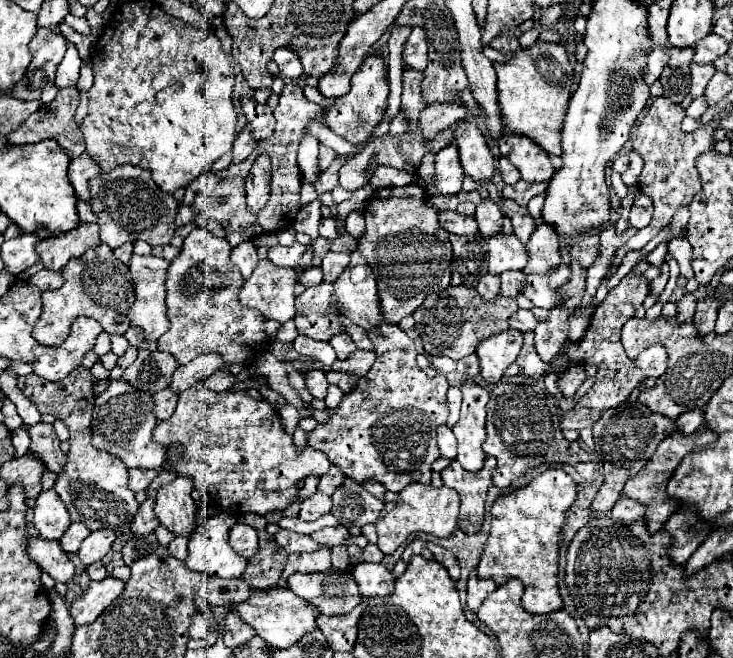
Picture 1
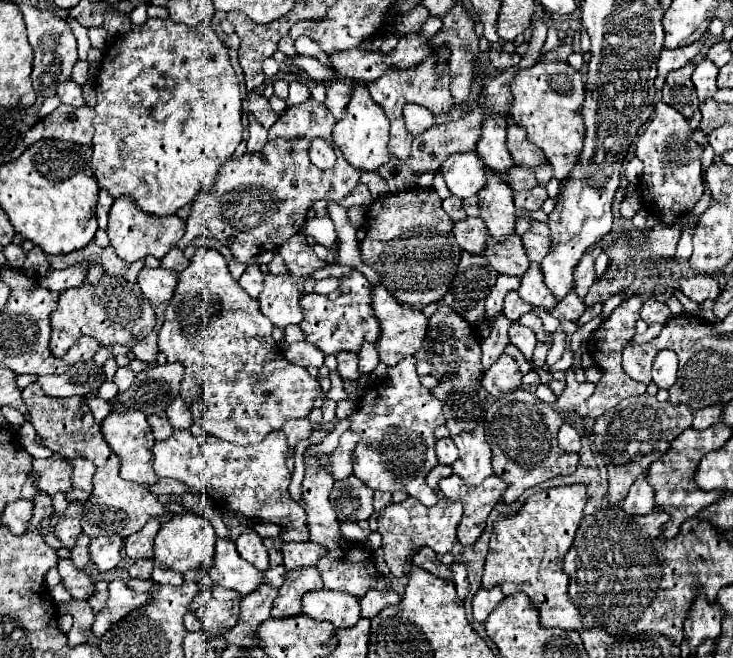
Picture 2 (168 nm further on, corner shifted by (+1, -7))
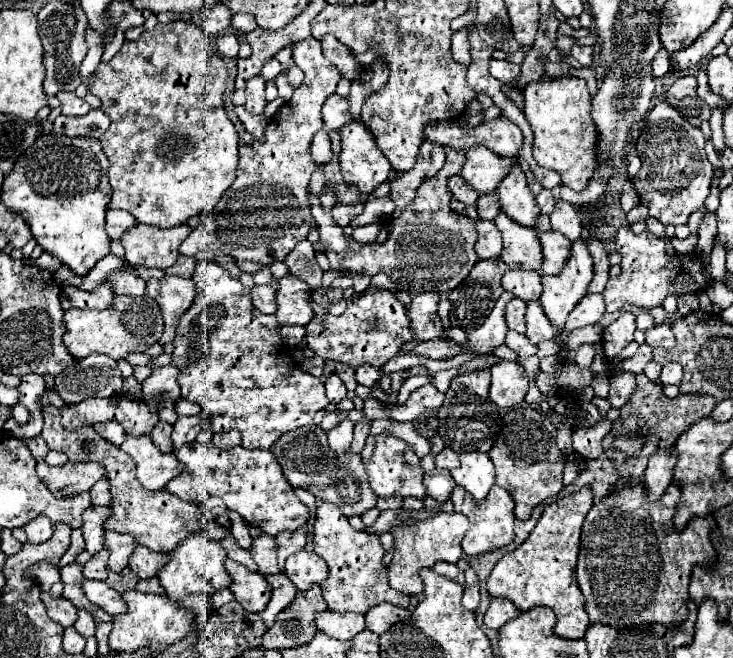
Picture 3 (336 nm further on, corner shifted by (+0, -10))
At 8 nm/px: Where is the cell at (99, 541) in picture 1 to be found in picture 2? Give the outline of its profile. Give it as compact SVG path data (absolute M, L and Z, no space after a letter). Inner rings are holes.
M118 535L96 537L90 543L90 559L98 571L114 569L120 561L120 551L122 551L122 537Z

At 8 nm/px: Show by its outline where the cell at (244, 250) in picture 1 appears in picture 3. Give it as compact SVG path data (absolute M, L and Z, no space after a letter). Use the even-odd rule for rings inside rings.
M267 284L267 286L255 286L251 290L251 298L253 298L253 304L261 310L261 314L271 314L275 316L275 286Z

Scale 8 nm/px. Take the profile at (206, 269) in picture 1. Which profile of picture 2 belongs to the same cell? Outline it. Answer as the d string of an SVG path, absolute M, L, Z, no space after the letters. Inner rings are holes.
M212 247L196 249L190 265L178 275L174 297L164 311L164 325L158 331L158 349L170 363L180 361L186 367L184 379L180 381L184 401L190 405L196 395L203 394L205 407L199 423L208 435L234 445L252 445L262 441L270 431L280 429L286 419L308 417L314 409L312 403L320 395L318 381L310 377L304 367L284 359L272 339L272 329L274 325L260 313L258 301L244 293L240 283L230 275L224 257Z

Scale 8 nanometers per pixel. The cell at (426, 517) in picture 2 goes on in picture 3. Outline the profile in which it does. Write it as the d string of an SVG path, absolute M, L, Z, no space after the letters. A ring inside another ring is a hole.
M441 512L429 520L423 520L423 522L411 524L411 526L399 522L395 528L391 528L391 534L395 538L395 554L387 568L387 578L389 578L391 588L401 594L407 594L407 596L421 594L423 582L419 578L419 570L433 568L435 562L439 562L439 560L457 564L459 558L463 556L461 540L463 540L467 528L469 528L469 520L457 512L453 512L453 514Z

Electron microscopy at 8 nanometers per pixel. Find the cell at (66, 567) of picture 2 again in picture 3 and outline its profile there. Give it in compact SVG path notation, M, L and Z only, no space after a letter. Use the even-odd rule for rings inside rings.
M85 580L83 582L83 592L93 604L103 608L107 614L123 614L123 612L127 612L127 604L123 604L123 596L117 590L109 588L105 582Z

